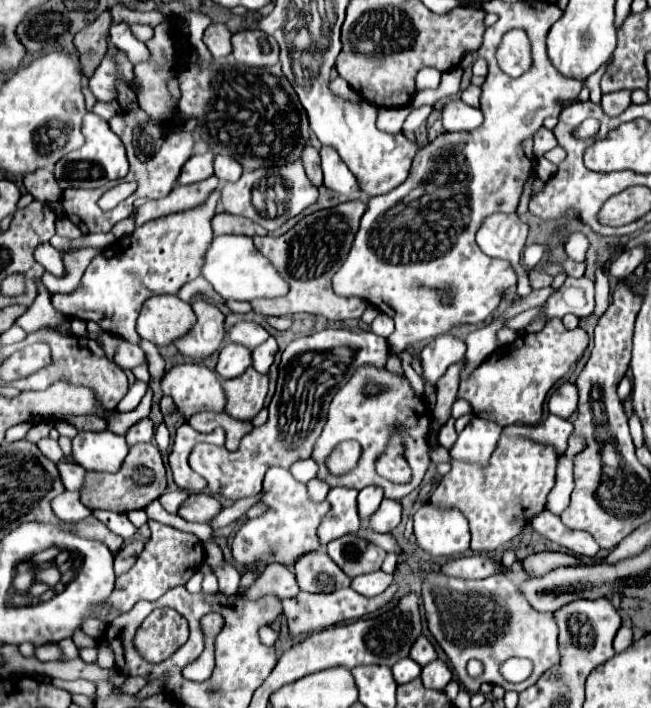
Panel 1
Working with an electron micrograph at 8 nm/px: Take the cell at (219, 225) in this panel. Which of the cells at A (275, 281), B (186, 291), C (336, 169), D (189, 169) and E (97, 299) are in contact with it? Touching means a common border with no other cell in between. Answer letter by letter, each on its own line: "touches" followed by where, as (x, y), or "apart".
A: touches (234, 234)
B: apart
C: apart
D: apart
E: touches (211, 226)

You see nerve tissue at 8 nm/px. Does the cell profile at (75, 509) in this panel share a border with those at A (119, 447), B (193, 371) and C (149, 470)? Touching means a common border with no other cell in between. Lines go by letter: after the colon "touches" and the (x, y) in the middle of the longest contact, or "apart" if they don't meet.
A: apart
B: apart
C: touches (83, 502)

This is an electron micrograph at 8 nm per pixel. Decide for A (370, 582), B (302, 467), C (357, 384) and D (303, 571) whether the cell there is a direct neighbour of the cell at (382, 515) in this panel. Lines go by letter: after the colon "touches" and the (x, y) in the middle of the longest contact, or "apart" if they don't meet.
A: apart
B: apart
C: touches (392, 499)
D: apart

